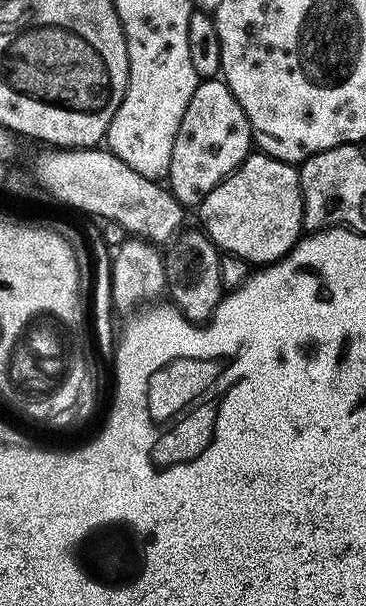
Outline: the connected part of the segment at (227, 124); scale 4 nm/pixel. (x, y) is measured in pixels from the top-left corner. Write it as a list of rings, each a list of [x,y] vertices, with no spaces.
[[[222,79],[214,81],[201,81],[190,100],[190,105],[186,107],[185,118],[182,119],[182,125],[178,130],[178,137],[175,140],[173,159],[170,162],[170,169],[166,178],[174,196],[180,200],[181,205],[185,207],[198,207],[242,163],[246,158],[253,156],[254,142],[252,140],[252,128],[246,119],[246,111],[234,99],[230,87]]]

